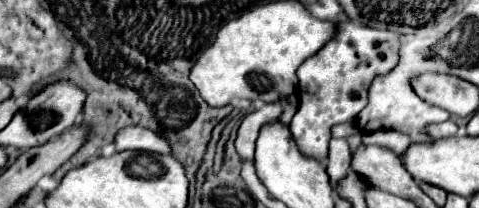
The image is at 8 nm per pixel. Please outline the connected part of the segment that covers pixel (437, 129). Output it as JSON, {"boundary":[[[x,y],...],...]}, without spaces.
{"boundary":[[[443,121],[443,123],[437,123],[437,125],[431,125],[427,127],[427,133],[435,139],[449,139],[449,137],[455,137],[457,135],[457,125],[453,121]]]}

